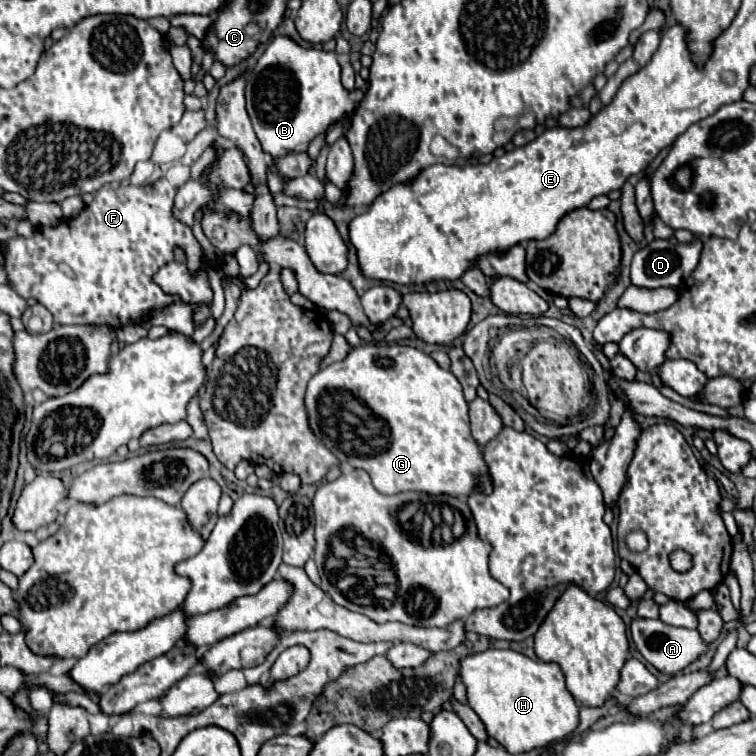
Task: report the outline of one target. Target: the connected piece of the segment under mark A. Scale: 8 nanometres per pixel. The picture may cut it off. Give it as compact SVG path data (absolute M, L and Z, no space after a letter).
M634 618L632 626L632 640L636 644L636 648L640 650L640 654L660 672L664 674L678 674L682 672L688 664L692 664L694 660L698 660L702 654L708 652L708 644L702 640L698 630L688 630L688 628L678 628L678 626L670 626L662 620L640 620Z

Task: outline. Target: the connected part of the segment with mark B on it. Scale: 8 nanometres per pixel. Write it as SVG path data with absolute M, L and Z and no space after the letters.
M288 36L272 38L246 84L246 108L252 126L264 152L270 152L274 158L284 156L284 152L304 152L310 140L332 122L354 114L362 98L362 90L346 90L342 86L336 52L314 46L304 48Z

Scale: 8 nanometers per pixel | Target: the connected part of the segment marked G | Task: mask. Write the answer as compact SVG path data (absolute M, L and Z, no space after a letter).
M362 344L342 362L322 368L306 388L306 408L318 440L342 462L370 474L376 490L384 494L426 492L432 496L470 496L472 492L490 494L492 478L484 460L482 446L470 432L468 402L460 382L450 370L440 368L426 352L400 344Z

